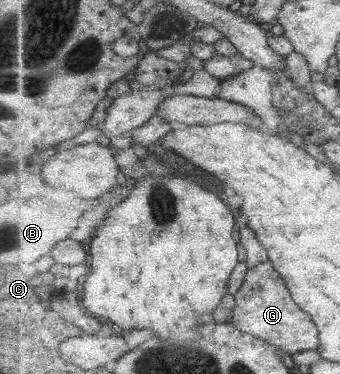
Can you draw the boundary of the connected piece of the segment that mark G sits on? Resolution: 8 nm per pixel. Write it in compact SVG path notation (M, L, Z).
M269 260L256 268L250 268L244 281L243 287L237 292L236 308L232 324L242 332L257 336L279 349L284 350L289 356L306 352L306 350L317 350L320 344L319 328L312 317L300 308L299 304L292 298L291 289L287 287L283 276L274 268Z

